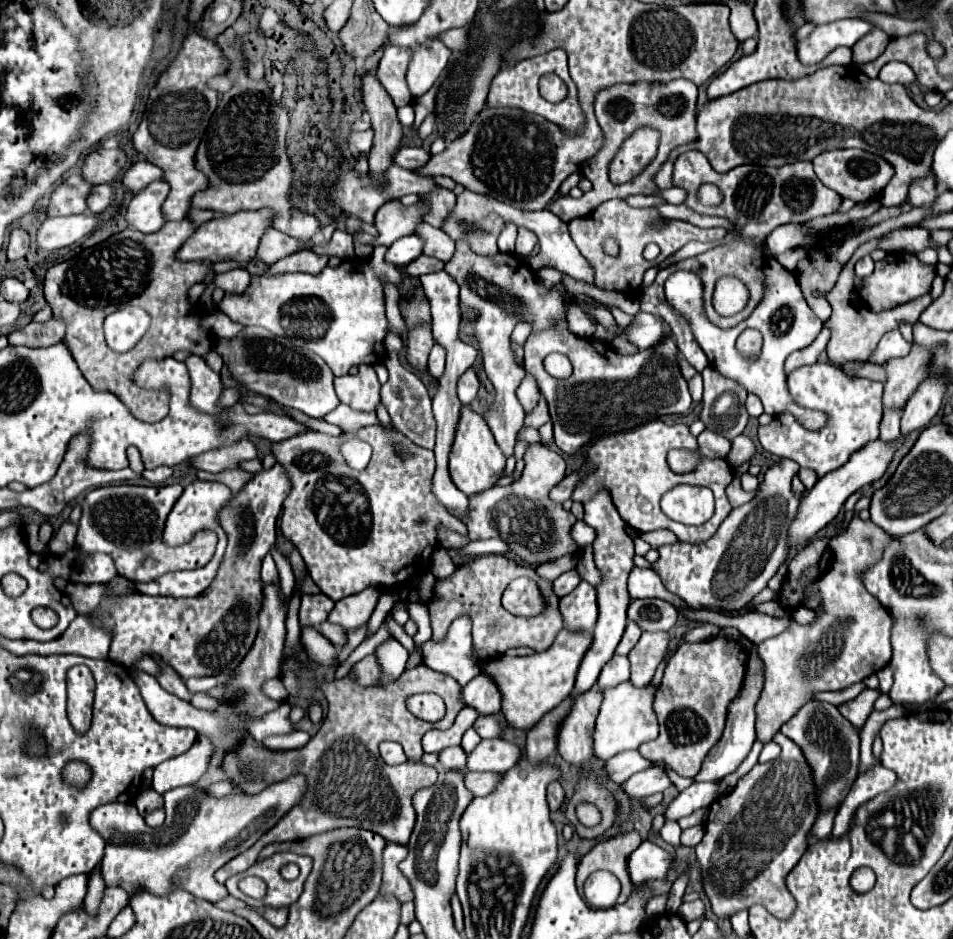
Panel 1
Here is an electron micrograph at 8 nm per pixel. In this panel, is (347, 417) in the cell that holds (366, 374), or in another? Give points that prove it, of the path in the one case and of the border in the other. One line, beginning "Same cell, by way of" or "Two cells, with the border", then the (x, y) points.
Two cells, with the border (342, 403), (346, 404), (347, 406), (350, 406), (351, 408), (353, 408), (353, 410), (363, 412), (376, 411)

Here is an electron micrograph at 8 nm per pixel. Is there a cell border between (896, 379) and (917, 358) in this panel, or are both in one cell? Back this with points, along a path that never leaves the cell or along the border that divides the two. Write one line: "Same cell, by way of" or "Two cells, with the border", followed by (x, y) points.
Same cell, by way of (909, 370)

